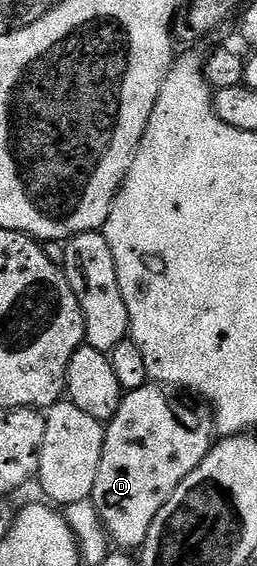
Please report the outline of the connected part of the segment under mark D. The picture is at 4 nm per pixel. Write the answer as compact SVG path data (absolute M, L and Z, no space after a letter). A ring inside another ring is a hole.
M148 381L143 388L126 392L119 400L117 413L105 427L101 469L97 469L97 482L93 485L90 500L95 504L110 542L119 549L142 548L149 525L153 525L153 517L157 517L161 505L173 497L177 485L181 485L181 481L185 481L185 477L189 477L189 473L205 461L217 435L210 410L198 411L179 399L170 399L166 394L170 395L154 381Z

